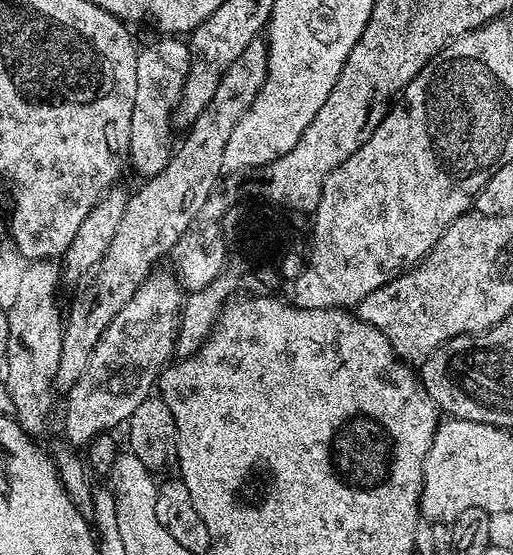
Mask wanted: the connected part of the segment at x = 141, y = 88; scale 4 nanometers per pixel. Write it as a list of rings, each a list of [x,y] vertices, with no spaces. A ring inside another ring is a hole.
[[[158,40],[155,46],[138,51],[138,87],[136,88],[137,110],[134,112],[130,129],[131,167],[135,166],[142,174],[161,175],[170,162],[170,117],[179,109],[182,93],[186,90],[186,77],[192,73],[190,50],[182,40]]]

